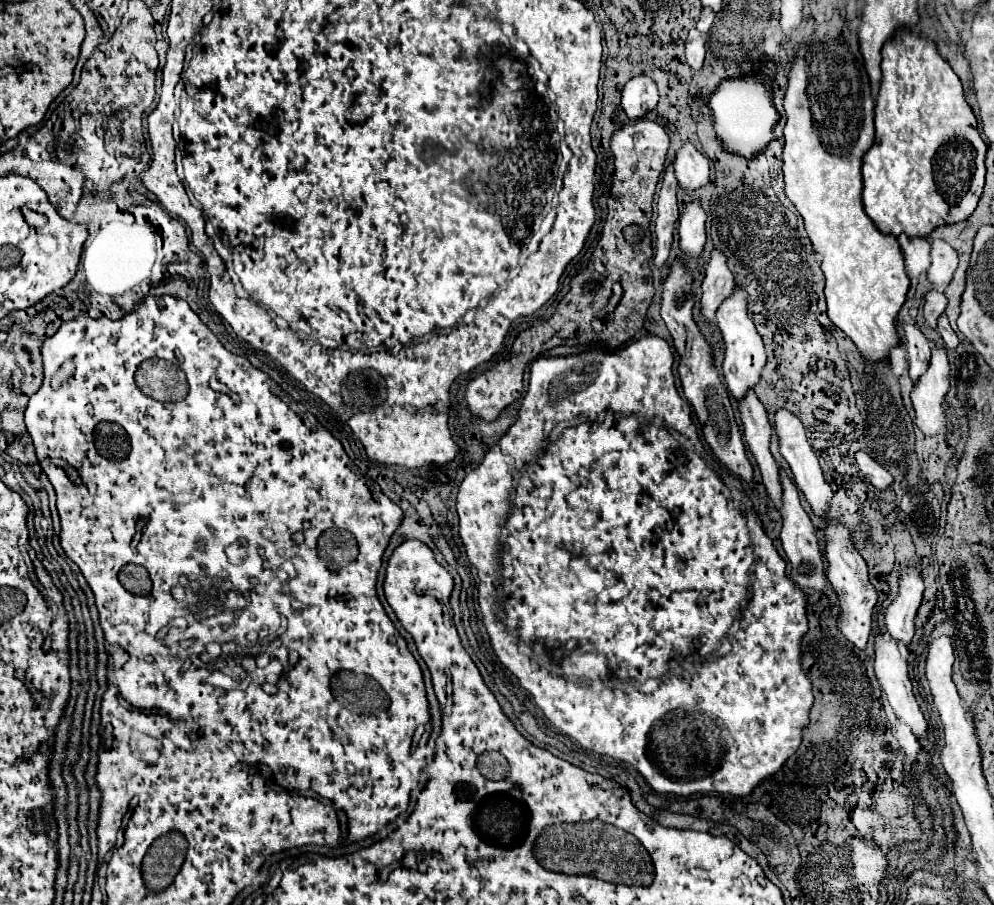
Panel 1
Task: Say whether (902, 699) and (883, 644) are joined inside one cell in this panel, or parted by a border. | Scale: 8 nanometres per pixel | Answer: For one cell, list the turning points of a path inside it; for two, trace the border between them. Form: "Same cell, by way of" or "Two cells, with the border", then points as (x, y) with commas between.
Same cell, by way of (892, 672)

